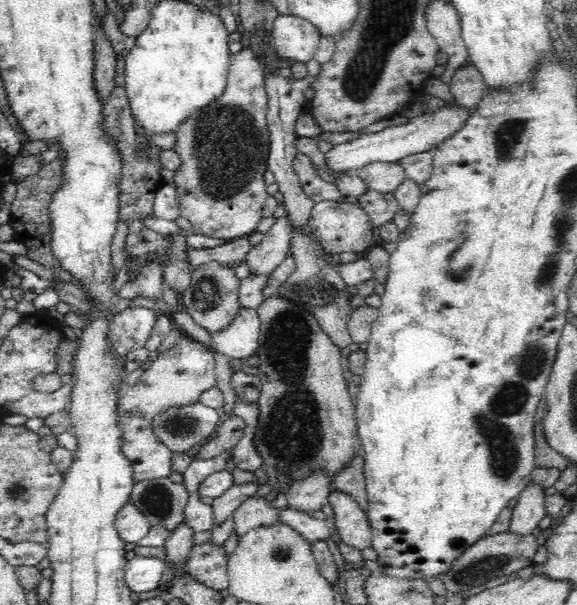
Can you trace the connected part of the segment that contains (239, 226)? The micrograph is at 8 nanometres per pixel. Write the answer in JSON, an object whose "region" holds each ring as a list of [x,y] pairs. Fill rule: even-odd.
{"region":[[[246,33],[241,37],[243,48],[230,54],[228,82],[223,95],[213,101],[209,107],[189,115],[178,124],[174,131],[176,142],[174,150],[181,160],[180,169],[174,171],[173,183],[177,188],[179,215],[188,219],[194,231],[199,235],[208,235],[215,239],[235,240],[255,232],[261,221],[261,209],[267,199],[267,182],[264,173],[267,171],[269,155],[269,130],[266,116],[268,113],[268,96],[266,93],[265,73],[249,49]]]}

